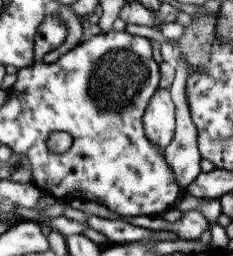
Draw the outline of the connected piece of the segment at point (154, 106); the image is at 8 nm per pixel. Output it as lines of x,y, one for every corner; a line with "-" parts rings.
157,88
141,117
145,138
163,150
174,135
174,102
167,89

